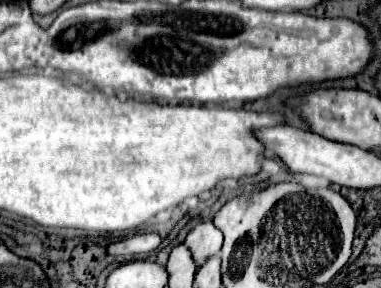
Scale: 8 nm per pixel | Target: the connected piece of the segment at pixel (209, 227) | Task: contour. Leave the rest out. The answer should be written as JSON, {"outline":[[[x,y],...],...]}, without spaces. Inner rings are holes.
{"outline":[[[201,221],[189,231],[183,245],[187,245],[197,267],[201,267],[209,257],[219,253],[223,245],[223,233],[211,221]]]}

